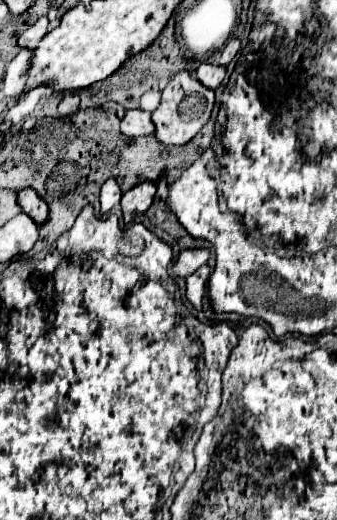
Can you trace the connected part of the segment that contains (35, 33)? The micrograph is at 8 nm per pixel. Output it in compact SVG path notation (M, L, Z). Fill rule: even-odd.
M41 17L37 23L33 23L27 31L23 31L23 33L19 35L19 39L17 39L19 47L35 49L37 43L39 43L39 41L45 37L45 33L47 33L47 25L49 25L47 17Z

